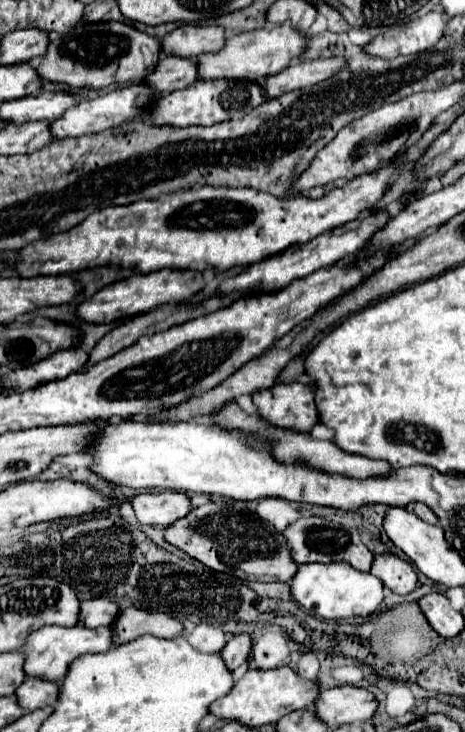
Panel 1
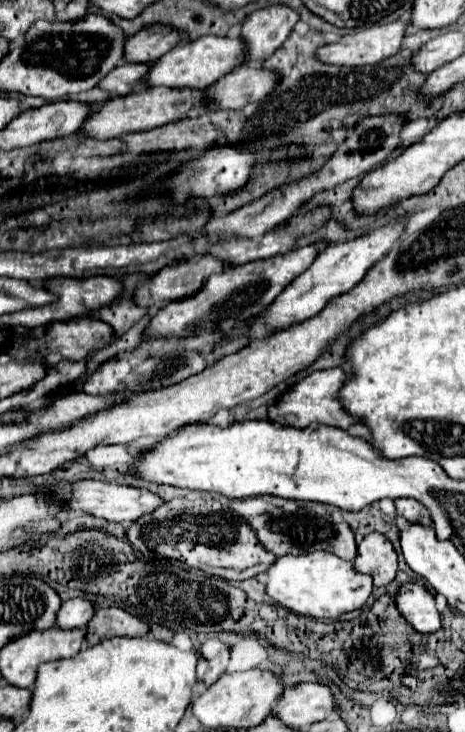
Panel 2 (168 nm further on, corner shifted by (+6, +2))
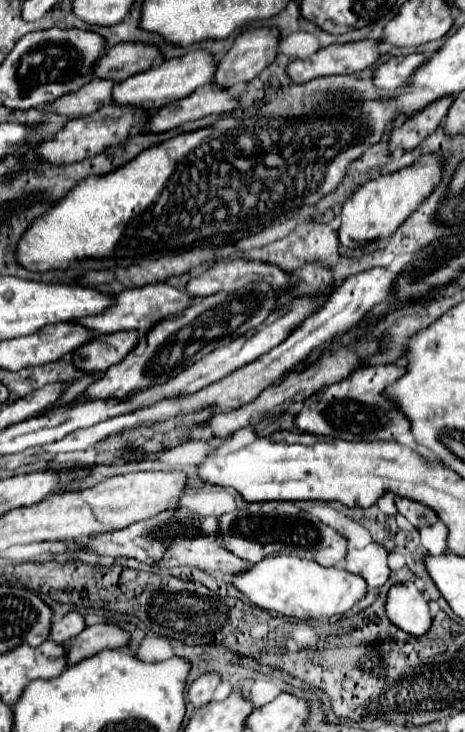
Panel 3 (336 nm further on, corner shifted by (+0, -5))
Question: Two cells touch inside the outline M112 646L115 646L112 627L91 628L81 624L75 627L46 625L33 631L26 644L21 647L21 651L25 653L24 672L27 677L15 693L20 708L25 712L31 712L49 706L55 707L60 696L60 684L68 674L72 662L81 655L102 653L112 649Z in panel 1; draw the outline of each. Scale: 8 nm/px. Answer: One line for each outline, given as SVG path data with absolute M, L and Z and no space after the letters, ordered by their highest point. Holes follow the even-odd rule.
M46 625L40 630L33 631L27 638L26 644L21 647L25 653L24 672L27 676L35 676L61 684L72 662L81 655L102 653L112 649L112 627L100 626L96 628L75 625L64 627L62 625Z
M27 676L15 693L25 712L49 706L55 707L60 696L60 684L35 676Z

